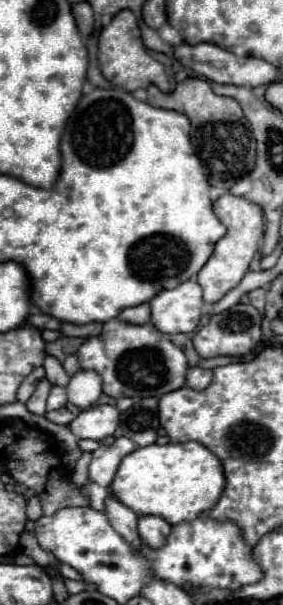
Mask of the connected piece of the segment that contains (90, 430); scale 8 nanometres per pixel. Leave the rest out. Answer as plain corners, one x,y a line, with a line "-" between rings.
97,405
81,411
73,423
69,423
71,431
79,439
97,439
103,441
113,435
119,425
119,411
115,405

